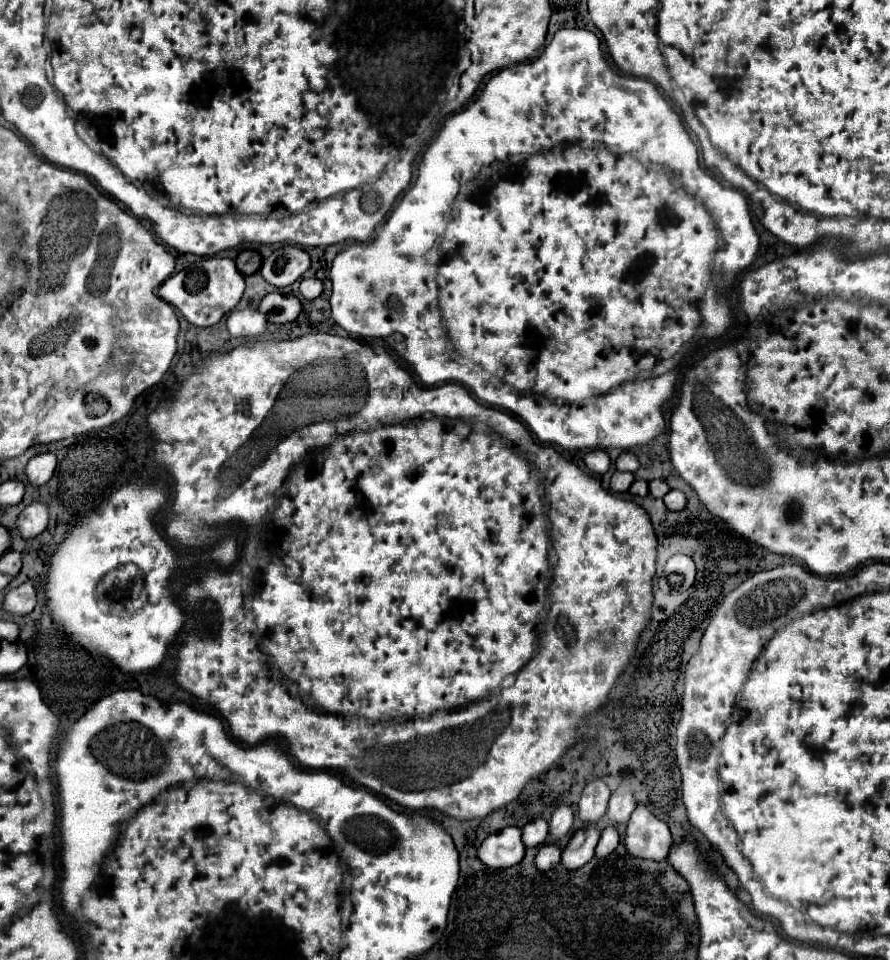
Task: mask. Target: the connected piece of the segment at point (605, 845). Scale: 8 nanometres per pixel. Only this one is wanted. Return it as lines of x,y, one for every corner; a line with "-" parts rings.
607,826
607,828
601,832
601,840
599,840
599,844
597,844
595,854
601,856
601,858
605,858
605,856
609,856
609,854
617,848
617,844
619,844
619,832
617,832
617,828

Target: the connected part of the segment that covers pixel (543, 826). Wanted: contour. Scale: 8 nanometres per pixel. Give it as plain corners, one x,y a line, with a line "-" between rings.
543,818
529,822
523,828
523,842
525,842
525,846
539,846
539,844
543,844
545,838
547,838
547,832
549,832
549,826
547,826
547,822

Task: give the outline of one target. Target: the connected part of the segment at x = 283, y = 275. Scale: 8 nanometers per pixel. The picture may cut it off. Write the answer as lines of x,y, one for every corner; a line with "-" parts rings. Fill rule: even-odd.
285,244
277,248
261,264
261,276
275,288
285,288
305,276
311,268
311,258
303,248

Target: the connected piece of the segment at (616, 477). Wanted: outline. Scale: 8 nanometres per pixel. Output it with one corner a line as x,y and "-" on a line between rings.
615,472
613,476
611,476
611,484
609,484
609,488
613,490
613,492
627,492
629,490
629,486
633,484
633,474
631,472

